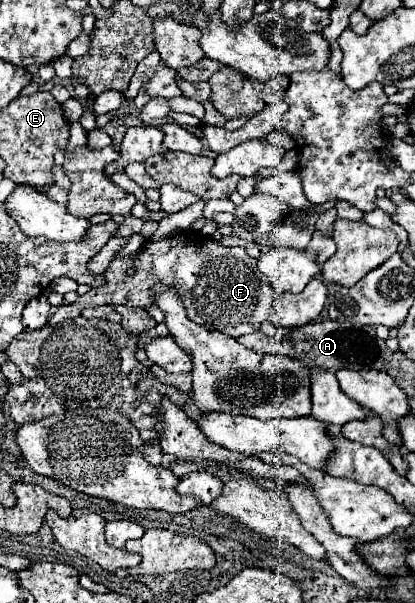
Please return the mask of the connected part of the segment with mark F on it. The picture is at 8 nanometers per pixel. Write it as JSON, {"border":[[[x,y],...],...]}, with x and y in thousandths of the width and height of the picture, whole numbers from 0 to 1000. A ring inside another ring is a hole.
{"border":[[[467,380],[381,400],[352,400],[347,410],[318,423],[318,443],[325,453],[318,463],[304,463],[299,426],[280,426],[251,453],[255,473],[193,489],[193,496],[173,506],[145,506],[120,526],[120,536],[140,539],[159,529],[178,529],[207,509],[304,506],[357,512],[373,506],[364,478],[376,469],[395,469],[400,476],[424,476],[458,532],[496,542],[501,549],[535,549],[559,559],[578,559],[617,549],[627,536],[655,522],[665,496],[675,496],[641,459],[622,449],[617,430],[598,426],[583,410],[540,410]]]}

